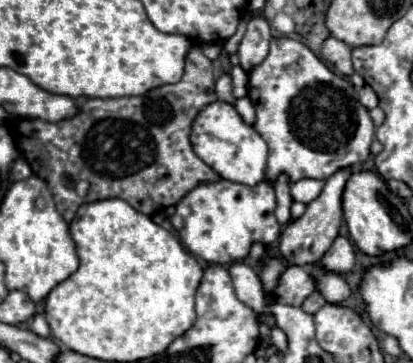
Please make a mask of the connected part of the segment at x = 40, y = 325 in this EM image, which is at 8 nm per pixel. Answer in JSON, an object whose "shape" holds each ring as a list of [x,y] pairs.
{"shape":[[[36,314],[36,316],[32,318],[32,322],[30,322],[30,330],[32,330],[34,334],[38,334],[40,338],[52,338],[44,314]]]}

